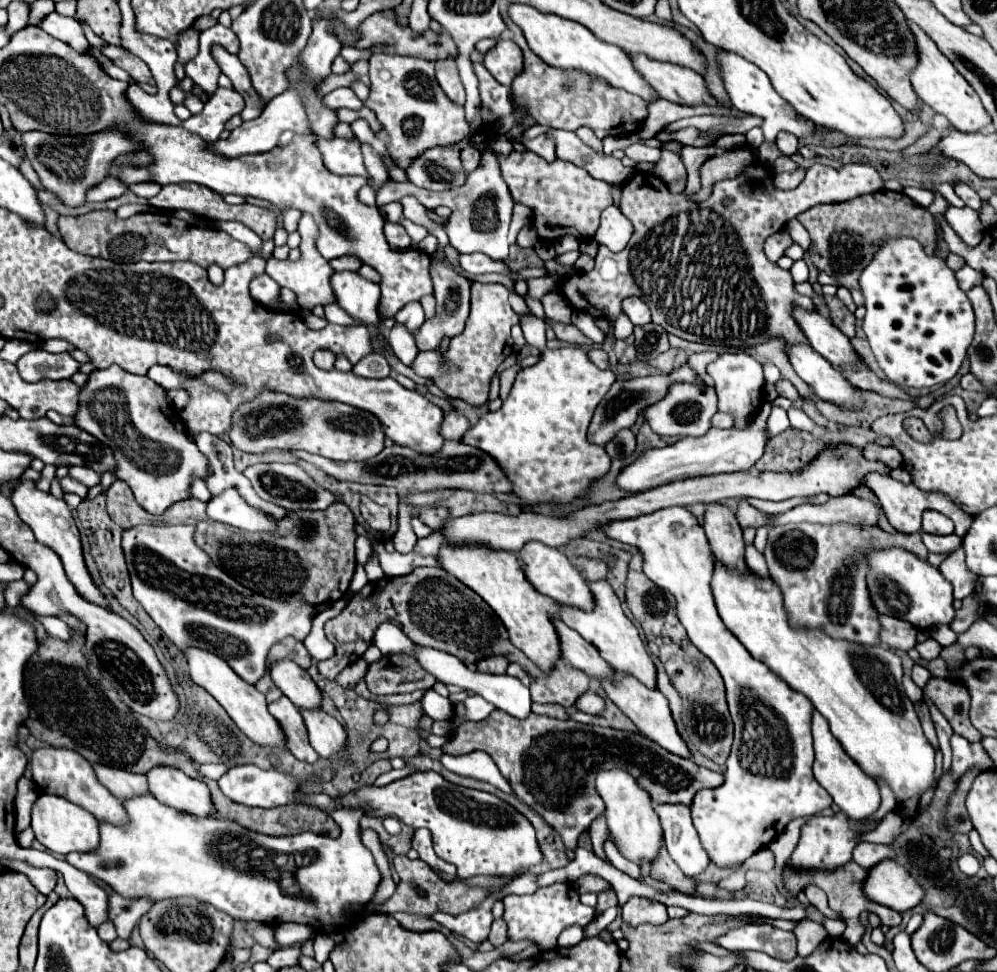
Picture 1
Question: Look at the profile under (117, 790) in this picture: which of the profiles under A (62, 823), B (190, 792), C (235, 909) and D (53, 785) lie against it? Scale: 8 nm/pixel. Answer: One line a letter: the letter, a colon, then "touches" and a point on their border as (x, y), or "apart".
A: apart
B: touches (147, 782)
C: touches (135, 795)
D: touches (103, 784)

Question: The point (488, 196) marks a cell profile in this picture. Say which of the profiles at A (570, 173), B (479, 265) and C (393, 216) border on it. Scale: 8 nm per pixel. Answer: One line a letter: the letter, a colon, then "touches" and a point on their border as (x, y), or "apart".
A: touches (503, 179)
B: touches (484, 255)
C: touches (389, 202)

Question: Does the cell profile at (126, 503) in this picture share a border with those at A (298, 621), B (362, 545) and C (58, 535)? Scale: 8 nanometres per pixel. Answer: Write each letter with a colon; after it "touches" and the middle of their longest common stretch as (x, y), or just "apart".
A: touches (219, 566)
B: touches (354, 550)
C: apart

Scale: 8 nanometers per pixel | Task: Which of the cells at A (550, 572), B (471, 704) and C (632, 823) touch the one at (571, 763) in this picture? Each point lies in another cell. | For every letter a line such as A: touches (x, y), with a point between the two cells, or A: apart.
A: apart
B: touches (478, 720)
C: touches (631, 774)

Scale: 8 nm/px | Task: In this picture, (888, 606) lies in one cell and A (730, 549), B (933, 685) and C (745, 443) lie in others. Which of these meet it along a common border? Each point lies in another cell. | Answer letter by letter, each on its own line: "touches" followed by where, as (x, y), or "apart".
A: apart
B: apart
C: apart

